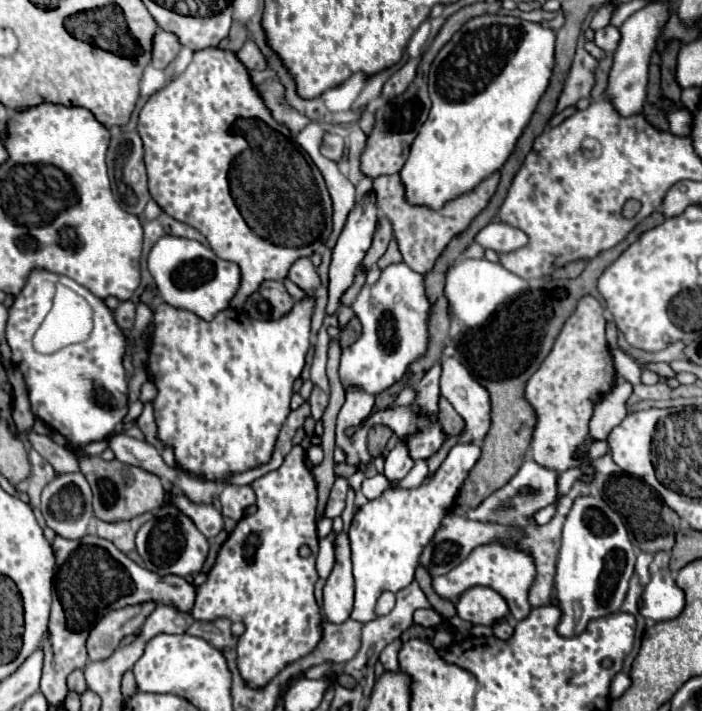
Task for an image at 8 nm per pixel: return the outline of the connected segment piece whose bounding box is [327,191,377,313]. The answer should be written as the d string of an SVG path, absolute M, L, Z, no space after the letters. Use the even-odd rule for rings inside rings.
M369 191L363 199L359 199L353 207L353 211L347 217L347 223L339 235L339 241L333 249L331 265L329 265L329 303L327 303L327 313L335 313L339 307L339 297L347 291L347 287L353 283L355 271L361 267L363 257L371 245L371 237L377 227L377 197L373 191Z

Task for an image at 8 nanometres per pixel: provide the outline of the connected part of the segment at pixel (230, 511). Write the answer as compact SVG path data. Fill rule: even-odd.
M227 485L221 495L221 513L225 517L231 517L233 521L239 521L245 515L245 509L255 503L255 493L249 485L239 487L239 485Z

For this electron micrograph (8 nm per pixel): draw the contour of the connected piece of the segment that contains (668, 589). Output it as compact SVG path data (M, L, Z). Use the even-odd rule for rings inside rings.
M655 553L649 565L651 581L641 595L641 615L653 621L675 619L685 607L685 593L677 587L669 571L669 553Z

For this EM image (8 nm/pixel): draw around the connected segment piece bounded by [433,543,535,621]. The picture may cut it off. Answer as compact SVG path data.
M489 543L489 545L473 549L471 555L461 565L451 569L449 573L445 573L441 577L435 577L433 579L433 589L441 597L455 601L463 591L467 591L475 585L489 585L493 591L497 591L505 599L511 617L515 621L521 621L531 611L531 605L527 601L527 591L529 591L533 579L535 579L535 565L533 565L533 559L527 553L521 553L515 547L505 547L501 543Z

